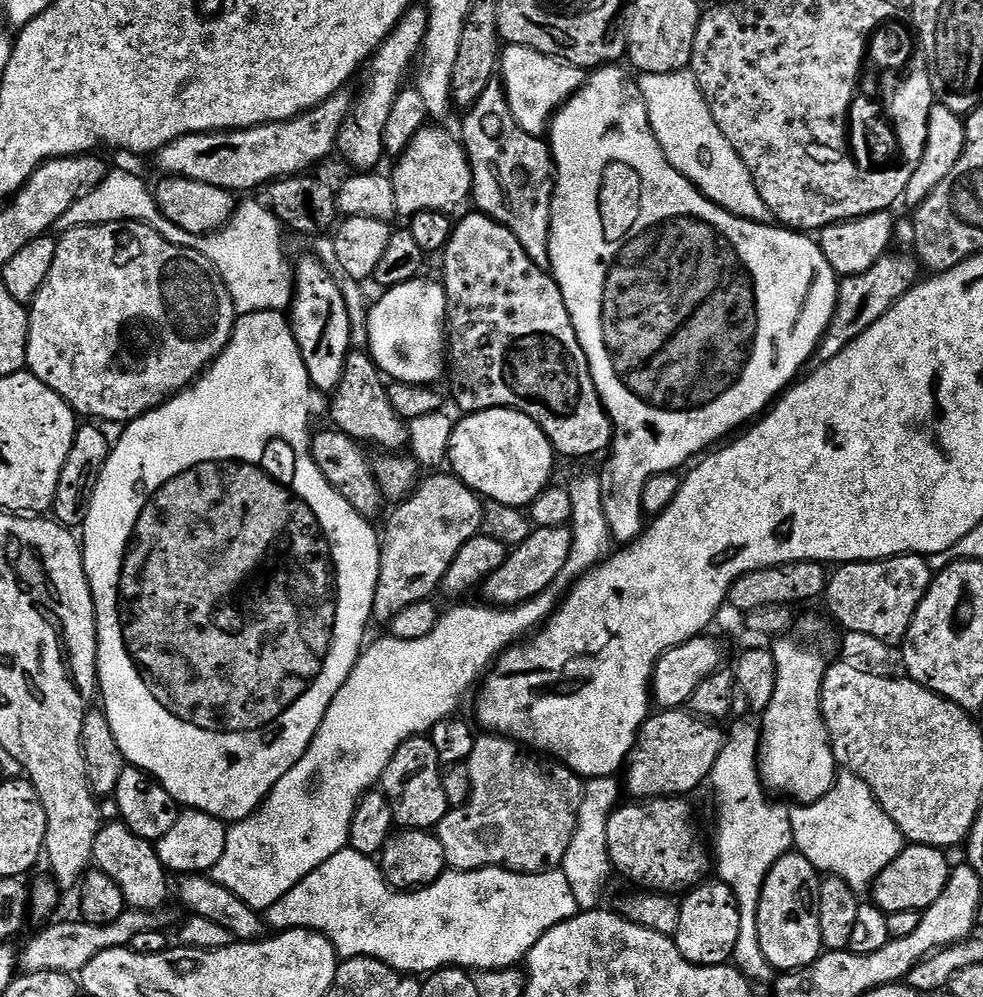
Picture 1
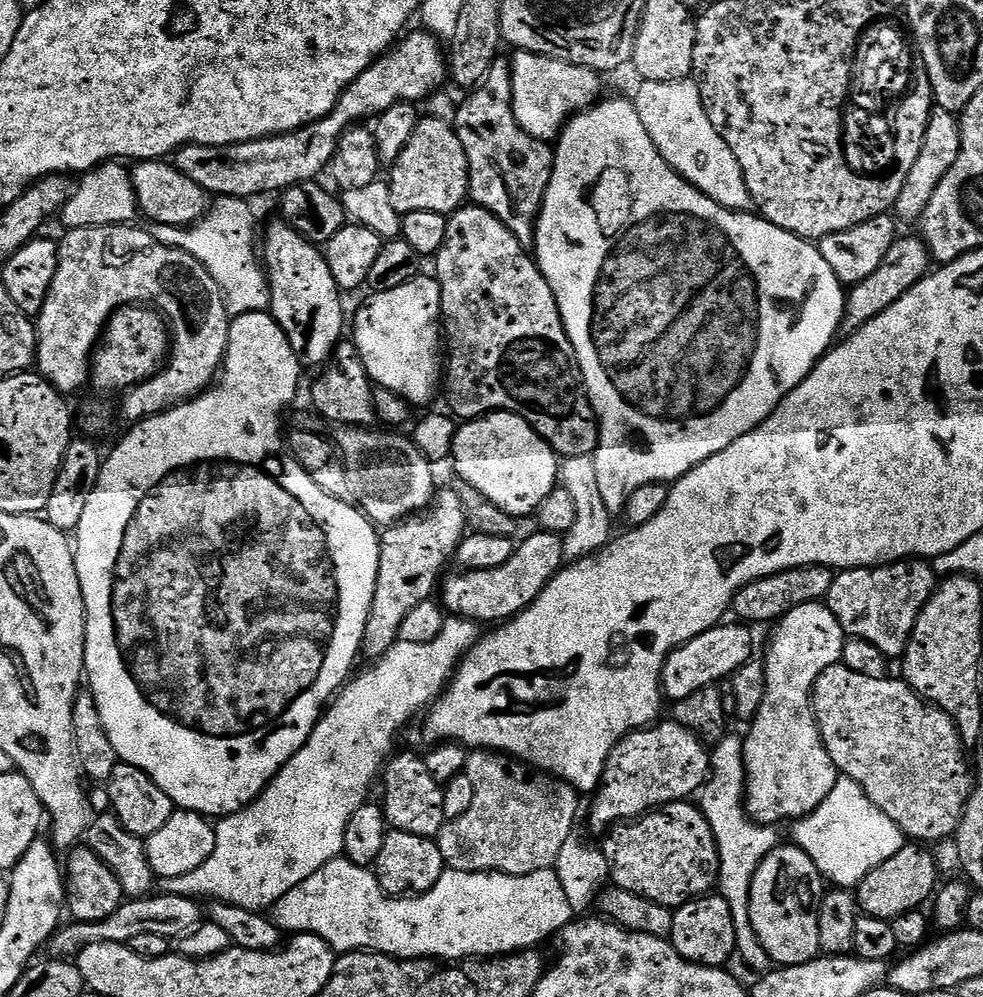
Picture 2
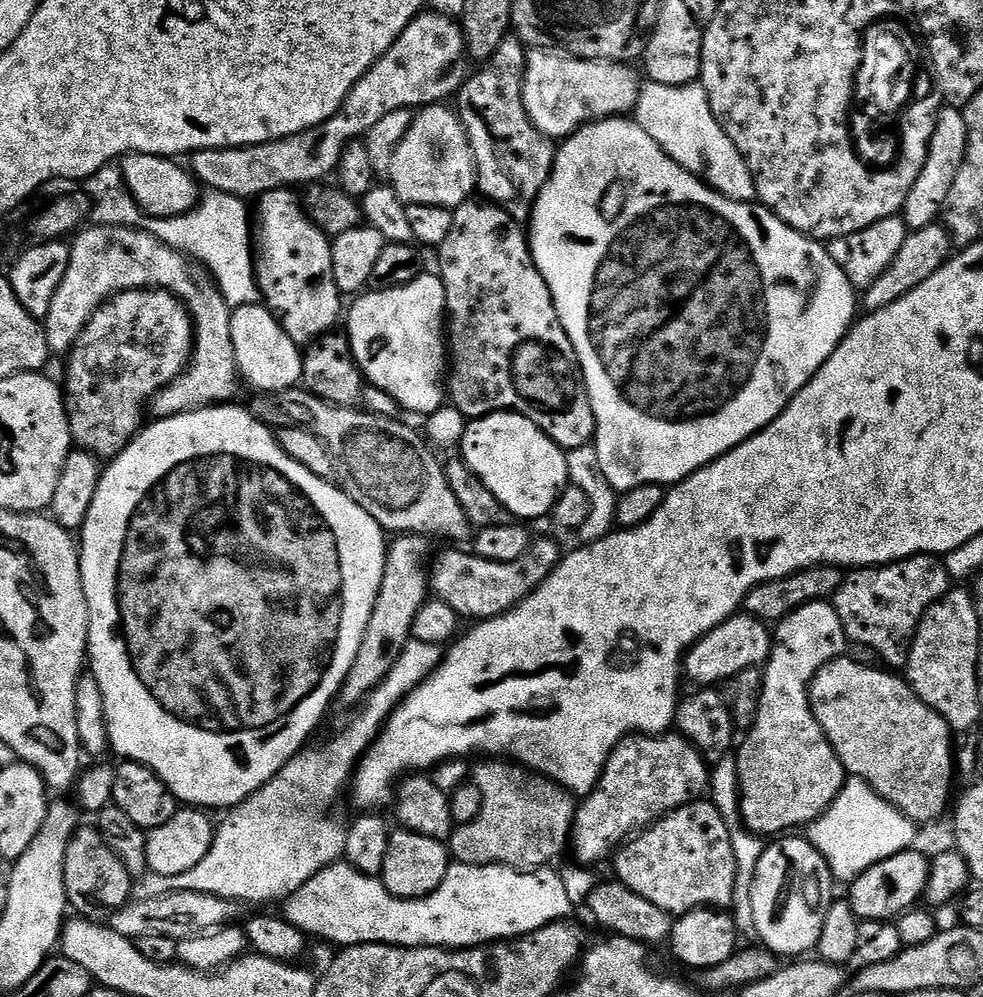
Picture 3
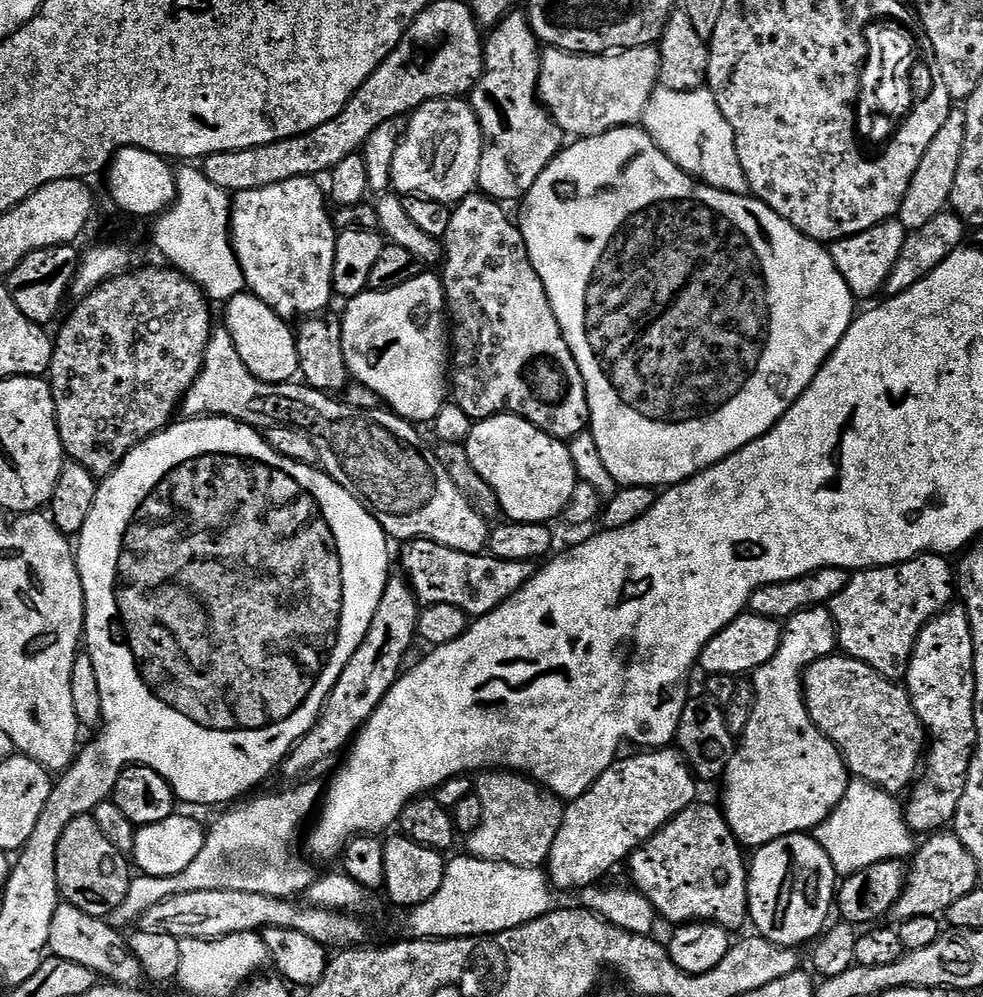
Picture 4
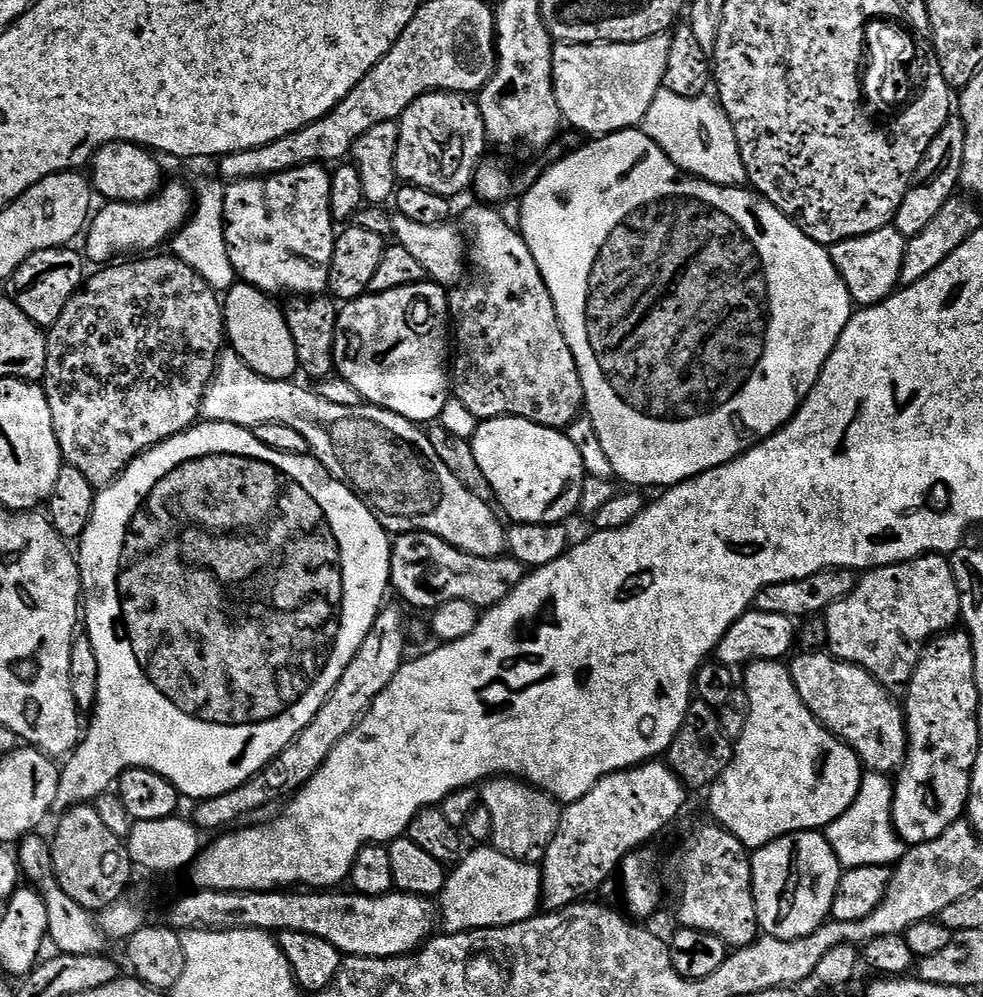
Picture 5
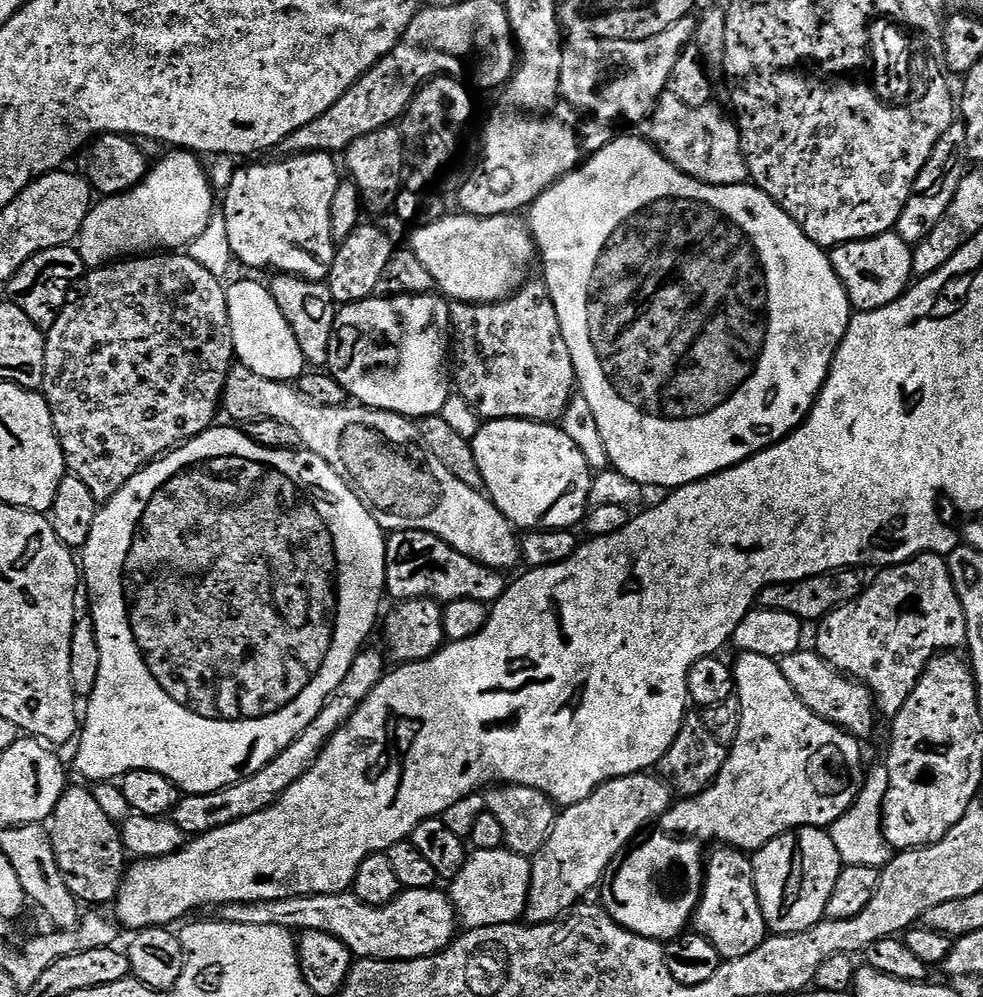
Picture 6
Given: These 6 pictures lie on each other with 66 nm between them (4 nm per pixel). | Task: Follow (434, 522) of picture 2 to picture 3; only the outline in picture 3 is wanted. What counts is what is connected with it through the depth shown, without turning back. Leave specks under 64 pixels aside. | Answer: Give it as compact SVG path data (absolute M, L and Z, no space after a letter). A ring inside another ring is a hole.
M400 534L393 540L396 541L393 544L391 541L386 548L382 586L362 638L358 658L354 658L354 666L350 666L350 674L340 688L338 704L344 708L355 709L363 704L368 695L384 681L386 674L390 674L394 662L398 662L402 650L412 639L412 623L418 610L430 596L426 567L430 560L429 541L415 534Z

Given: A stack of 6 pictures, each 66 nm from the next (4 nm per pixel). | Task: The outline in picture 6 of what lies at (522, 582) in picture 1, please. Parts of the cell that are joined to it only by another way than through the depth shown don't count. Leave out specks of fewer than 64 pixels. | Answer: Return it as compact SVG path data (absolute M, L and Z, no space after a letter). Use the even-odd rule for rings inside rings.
M402 530L393 532L386 540L386 570L384 571L384 586L387 595L393 596L393 601L406 600L434 600L447 602L470 598L486 605L500 599L502 593L508 589L509 581L504 580L505 573L499 568L488 568L485 564L478 563L474 558L454 550L440 536L435 536L422 530Z

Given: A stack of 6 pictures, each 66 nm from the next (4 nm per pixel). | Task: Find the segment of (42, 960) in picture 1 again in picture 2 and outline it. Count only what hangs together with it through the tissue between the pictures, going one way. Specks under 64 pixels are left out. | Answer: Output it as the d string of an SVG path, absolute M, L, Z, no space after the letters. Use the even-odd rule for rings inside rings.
M173 892L128 898L118 906L114 915L105 920L89 924L83 922L65 923L57 928L46 948L47 951L52 951L49 953L53 957L74 958L80 953L80 949L87 944L131 945L132 940L139 938L141 934L162 934L162 938L175 942L181 940L183 936L189 936L200 927L202 923L200 904L199 899L190 896L175 896Z

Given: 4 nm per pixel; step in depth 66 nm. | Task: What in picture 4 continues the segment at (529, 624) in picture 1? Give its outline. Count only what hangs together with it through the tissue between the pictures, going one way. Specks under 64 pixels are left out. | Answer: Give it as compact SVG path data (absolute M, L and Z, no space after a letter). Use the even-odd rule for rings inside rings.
M296 782L288 786L285 792L272 792L258 800L249 799L244 802L249 804L241 803L236 806L241 808L228 810L233 812L214 821L212 828L210 824L201 853L181 873L172 877L133 875L122 906L112 912L112 927L117 930L131 929L140 921L142 914L158 906L158 902L166 902L166 898L174 894L190 894L194 890L247 890L250 894L270 894L279 900L299 897L299 892L300 895L307 893L318 879L318 872L296 857L291 844L299 838L300 827L309 823L321 803L322 788L312 783Z

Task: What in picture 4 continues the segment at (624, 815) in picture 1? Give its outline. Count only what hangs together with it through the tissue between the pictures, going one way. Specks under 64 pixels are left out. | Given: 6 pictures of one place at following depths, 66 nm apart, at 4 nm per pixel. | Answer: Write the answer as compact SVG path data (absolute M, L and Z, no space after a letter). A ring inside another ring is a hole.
M697 802L683 808L669 824L658 829L650 839L641 844L626 861L632 875L631 887L649 900L661 917L679 926L689 922L720 924L735 930L749 923L748 915L748 866L745 849L730 830L723 811L712 804Z

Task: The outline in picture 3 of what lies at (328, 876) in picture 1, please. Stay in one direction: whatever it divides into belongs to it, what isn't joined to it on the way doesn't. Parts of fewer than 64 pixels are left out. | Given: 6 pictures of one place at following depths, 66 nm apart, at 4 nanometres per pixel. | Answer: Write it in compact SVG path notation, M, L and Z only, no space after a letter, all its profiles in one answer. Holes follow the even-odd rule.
M337 862L323 868L293 896L283 901L283 919L309 937L321 936L329 945L393 944L396 948L439 948L459 950L479 948L482 944L507 942L525 936L547 924L568 920L574 906L566 894L561 873L555 867L535 870L507 868L504 864L453 863L445 880L436 890L418 900L399 900L388 892L383 880L367 876L347 862Z

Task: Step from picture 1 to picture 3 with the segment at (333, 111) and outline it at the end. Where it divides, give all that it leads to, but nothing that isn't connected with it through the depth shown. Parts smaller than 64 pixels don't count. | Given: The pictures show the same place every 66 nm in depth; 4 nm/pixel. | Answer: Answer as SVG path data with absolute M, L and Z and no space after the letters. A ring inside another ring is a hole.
M425 10L408 23L406 30L402 30L402 34L394 42L394 46L390 46L390 50L353 86L350 94L346 94L342 106L325 124L249 148L211 148L191 153L190 171L205 189L224 191L226 194L241 198L259 198L268 192L292 190L297 187L295 184L315 185L324 180L323 176L331 177L348 145L367 136L370 126L375 126L385 114L390 114L390 110L419 110L427 108L430 104L447 101L447 96L455 97L463 88L466 79L466 72L456 68L466 60L464 42L464 29L453 17L435 10Z

